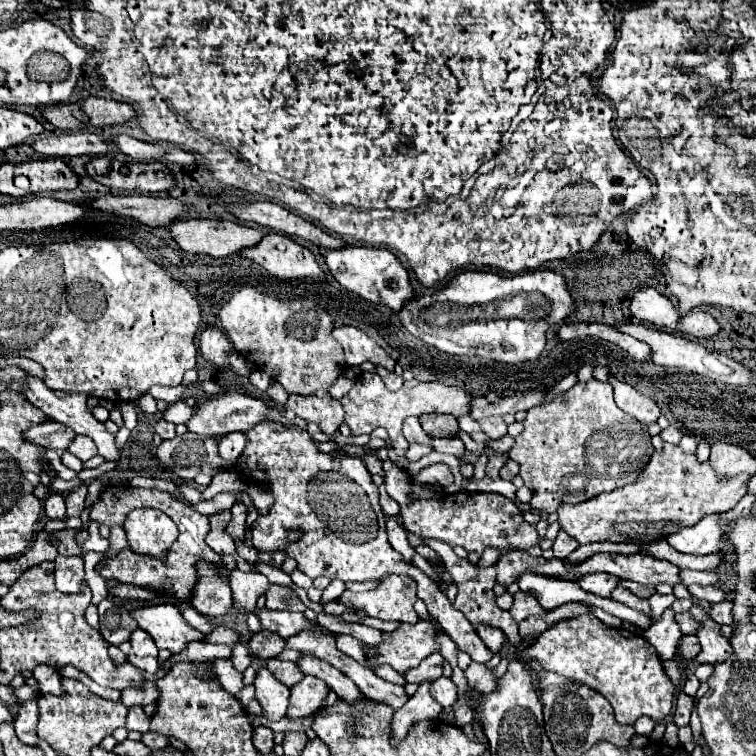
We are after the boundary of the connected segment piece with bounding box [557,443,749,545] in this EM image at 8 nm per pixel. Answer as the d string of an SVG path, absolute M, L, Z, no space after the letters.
M665 443L665 447L651 455L645 469L637 475L635 483L619 487L611 493L601 493L577 505L561 505L557 523L561 529L579 541L579 545L593 541L629 541L615 529L621 523L663 523L663 535L693 527L701 517L709 513L723 513L737 505L747 493L749 475L721 479L713 473L709 463L699 463L693 453L683 453L677 445Z

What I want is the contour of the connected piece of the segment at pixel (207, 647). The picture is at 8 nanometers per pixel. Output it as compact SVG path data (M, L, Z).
M199 641L189 643L181 653L171 655L167 661L161 663L161 669L169 669L177 661L217 661L217 659L229 659L229 647Z

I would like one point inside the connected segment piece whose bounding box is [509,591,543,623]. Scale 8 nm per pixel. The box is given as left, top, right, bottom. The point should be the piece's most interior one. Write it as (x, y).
(524, 606)

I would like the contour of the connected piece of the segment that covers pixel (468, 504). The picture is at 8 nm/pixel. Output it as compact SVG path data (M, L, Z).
M385 461L383 471L385 471L387 493L401 505L403 527L415 535L421 535L425 539L439 539L451 547L459 545L467 553L479 553L479 555L487 547L495 547L501 553L509 553L509 551L527 551L539 545L539 535L535 531L535 525L525 523L515 503L499 493L461 491L457 495L445 495L441 499L419 499L409 503L409 493L411 493L409 473L399 465L395 465L393 461Z

